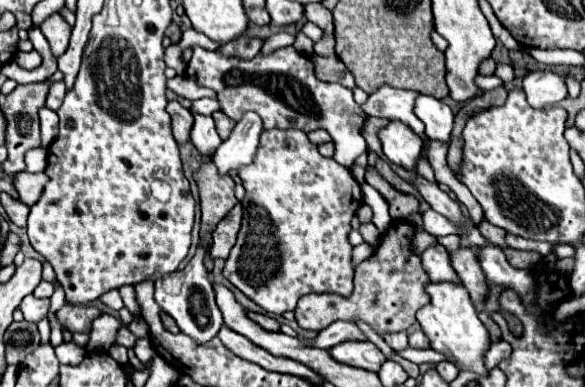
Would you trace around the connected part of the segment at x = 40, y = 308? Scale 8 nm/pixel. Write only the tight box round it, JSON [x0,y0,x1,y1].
[20,294,50,322]

